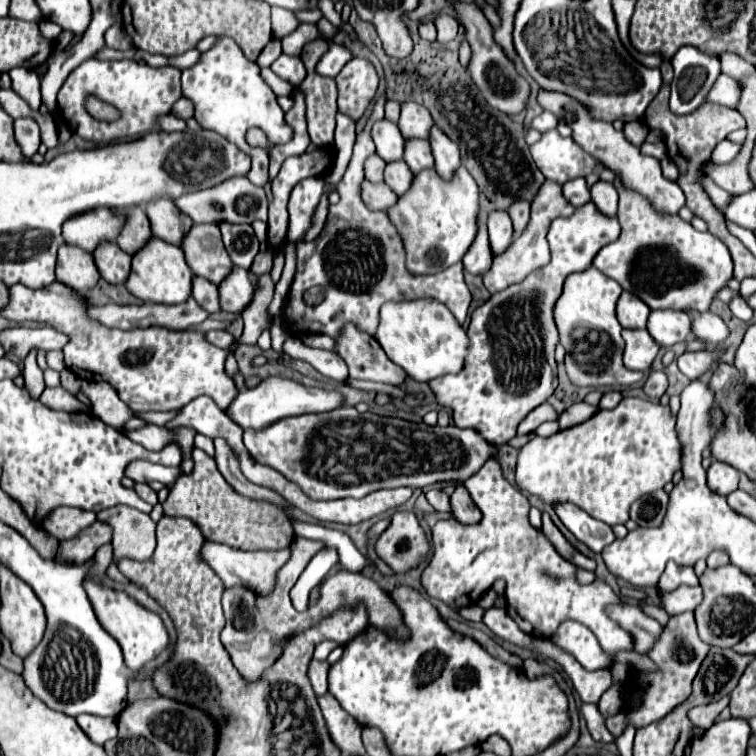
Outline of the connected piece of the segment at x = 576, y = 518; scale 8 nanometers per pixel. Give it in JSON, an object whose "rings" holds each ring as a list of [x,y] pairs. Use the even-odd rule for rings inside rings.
{"rings":[[[555,503],[553,505],[557,517],[561,519],[561,523],[581,541],[585,543],[591,551],[601,553],[603,547],[607,547],[609,543],[615,541],[615,535],[611,531],[609,525],[589,517],[583,509],[579,509],[573,503]]]}

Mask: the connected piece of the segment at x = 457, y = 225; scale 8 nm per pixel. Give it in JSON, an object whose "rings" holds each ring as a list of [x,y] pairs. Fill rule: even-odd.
{"rings":[[[459,167],[449,181],[441,179],[433,169],[421,171],[421,175],[413,177],[413,187],[385,213],[405,243],[407,271],[415,275],[439,273],[459,263],[475,239],[479,213],[477,183],[465,167]]]}

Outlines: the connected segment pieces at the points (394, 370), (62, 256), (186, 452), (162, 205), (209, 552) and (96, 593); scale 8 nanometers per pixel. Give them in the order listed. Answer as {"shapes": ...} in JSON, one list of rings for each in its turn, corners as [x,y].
{"shapes":[[[[347,325],[343,335],[337,337],[337,355],[349,365],[349,375],[355,379],[401,385],[407,379],[407,373],[389,361],[383,347],[367,333],[357,331],[353,325]]],[[[69,243],[59,247],[55,275],[57,281],[69,285],[75,291],[93,289],[101,277],[93,263],[93,255],[81,251],[81,247],[69,247]]],[[[145,425],[141,429],[135,431],[125,431],[119,429],[125,437],[129,437],[131,441],[143,445],[149,451],[161,451],[167,443],[177,443],[181,445],[181,475],[187,475],[193,471],[193,459],[191,459],[191,451],[193,451],[193,437],[195,431],[189,431],[189,427],[181,427],[181,429],[167,429],[167,427],[157,427],[157,425]]],[[[157,199],[157,201],[147,203],[145,213],[149,215],[153,235],[177,247],[181,245],[181,239],[193,225],[189,215],[187,217],[181,215],[181,211],[177,211],[171,199]]],[[[205,541],[199,553],[201,561],[205,561],[223,581],[225,587],[233,587],[233,585],[243,585],[253,589],[255,593],[269,593],[275,585],[275,573],[277,569],[281,569],[290,557],[290,548],[280,551],[241,551],[241,549],[233,549],[229,545],[221,545],[221,543],[213,543],[213,541]]],[[[83,579],[83,587],[85,587],[85,593],[89,595],[89,601],[93,603],[93,611],[97,611],[97,621],[109,631],[109,635],[113,635],[113,639],[117,639],[123,651],[125,665],[131,671],[139,671],[147,661],[155,659],[163,649],[167,649],[169,635],[157,613],[139,605],[125,591],[117,591],[101,583],[89,583],[89,579]]]]}

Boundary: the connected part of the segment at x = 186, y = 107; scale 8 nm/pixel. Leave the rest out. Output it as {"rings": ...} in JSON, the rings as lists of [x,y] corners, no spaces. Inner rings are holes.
{"rings":[[[185,97],[177,99],[177,103],[173,103],[173,115],[181,117],[181,119],[189,119],[193,117],[193,103]]]}

